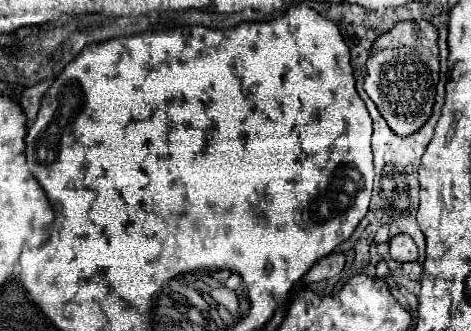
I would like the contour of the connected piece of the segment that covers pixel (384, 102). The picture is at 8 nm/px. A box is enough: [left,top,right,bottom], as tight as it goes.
[364,22,440,138]

